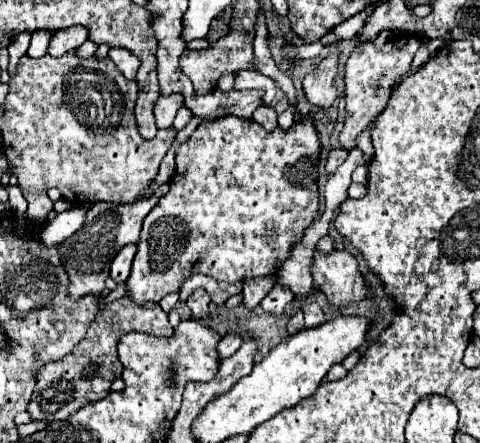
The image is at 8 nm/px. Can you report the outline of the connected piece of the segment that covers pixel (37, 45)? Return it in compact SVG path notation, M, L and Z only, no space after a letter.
M35 31L31 45L29 45L29 57L41 57L47 53L49 49L49 41L53 37L53 31Z

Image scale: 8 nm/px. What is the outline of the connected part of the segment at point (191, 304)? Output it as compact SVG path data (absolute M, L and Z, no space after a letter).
M197 289L197 291L193 291L191 299L187 301L187 307L191 309L193 317L201 321L201 319L205 319L209 315L209 301L211 301L209 295L203 289Z

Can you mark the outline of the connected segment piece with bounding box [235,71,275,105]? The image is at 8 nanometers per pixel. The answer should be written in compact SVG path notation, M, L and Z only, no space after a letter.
M237 71L235 73L235 87L247 87L247 89L263 89L263 103L269 105L275 97L275 81L271 77L265 77L257 71Z

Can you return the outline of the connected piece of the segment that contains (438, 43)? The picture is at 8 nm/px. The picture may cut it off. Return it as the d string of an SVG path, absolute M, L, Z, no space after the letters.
M399 35L389 39L381 49L375 47L373 41L361 41L357 45L357 49L351 53L351 57L347 59L345 65L345 99L347 99L347 117L345 117L345 127L343 133L339 135L339 143L345 149L353 149L355 147L355 137L367 127L367 123L385 109L387 99L391 95L391 87L395 83L395 79L403 73L409 71L411 59L417 53L417 49L421 45L427 45L429 53L435 55L445 41L441 39L419 39L417 35Z

